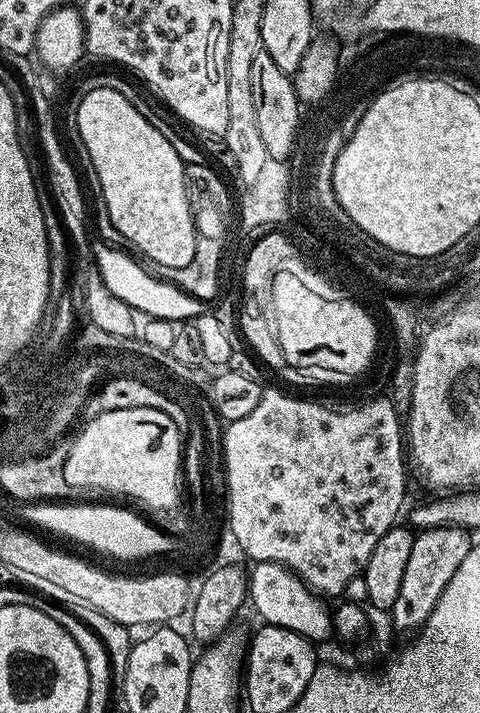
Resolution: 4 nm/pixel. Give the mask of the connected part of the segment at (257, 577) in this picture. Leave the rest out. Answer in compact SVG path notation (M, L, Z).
M261 560L251 565L248 572L248 600L256 607L263 623L282 626L302 634L307 640L319 642L333 635L333 613L317 593L313 592L295 572L284 564Z

